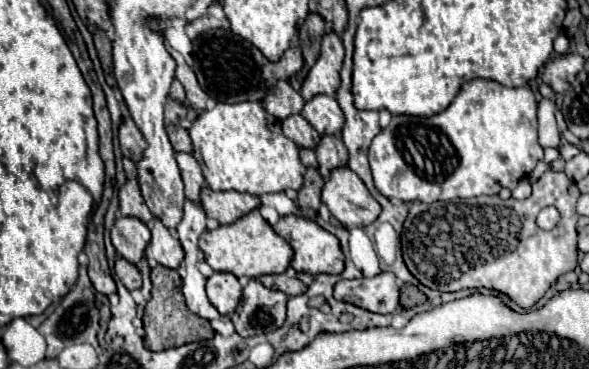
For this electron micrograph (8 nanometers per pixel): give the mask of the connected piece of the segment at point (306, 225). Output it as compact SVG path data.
M282 216L276 226L274 232L280 234L294 250L294 258L290 262L290 266L296 272L308 272L312 276L316 274L340 274L344 270L344 254L340 260L340 242L334 234L326 232L324 228L320 228L314 220L308 218L300 218L300 216Z

